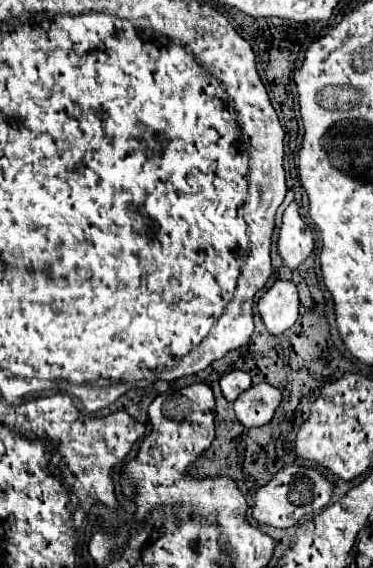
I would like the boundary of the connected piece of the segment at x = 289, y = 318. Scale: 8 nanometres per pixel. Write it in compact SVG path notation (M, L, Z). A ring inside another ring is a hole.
M276 281L258 301L258 313L270 335L282 335L298 319L298 291L290 281Z

